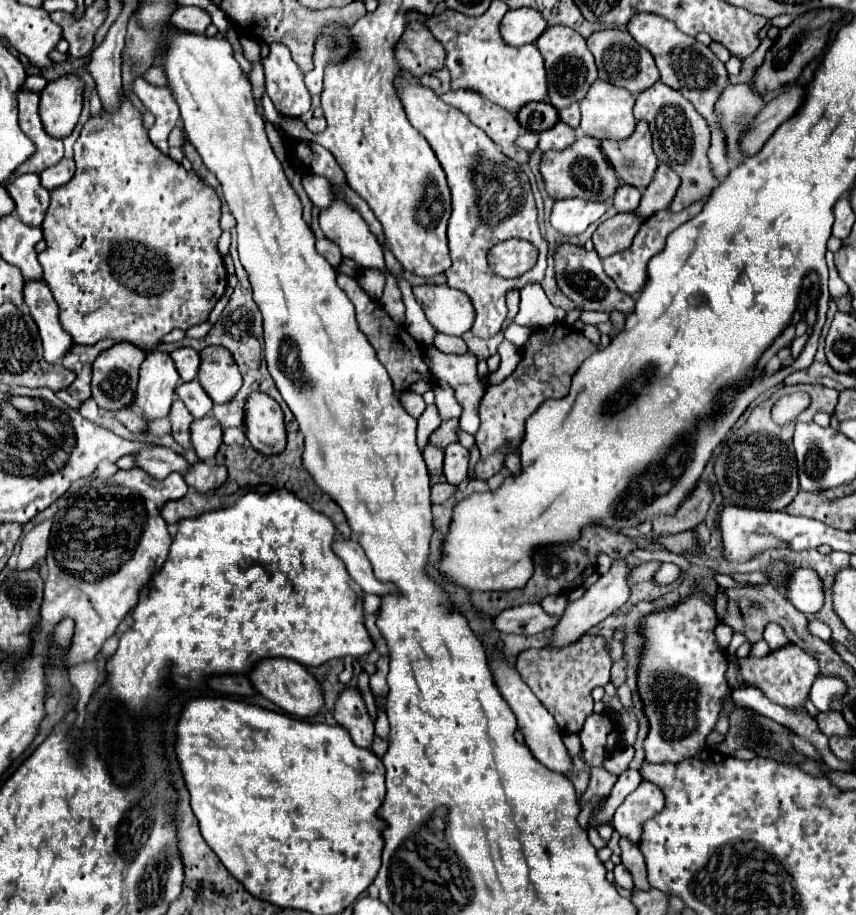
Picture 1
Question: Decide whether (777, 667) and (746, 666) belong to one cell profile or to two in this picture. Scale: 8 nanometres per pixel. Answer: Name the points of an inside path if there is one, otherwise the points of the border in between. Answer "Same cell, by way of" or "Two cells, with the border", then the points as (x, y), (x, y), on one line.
Same cell, by way of (747, 665)

